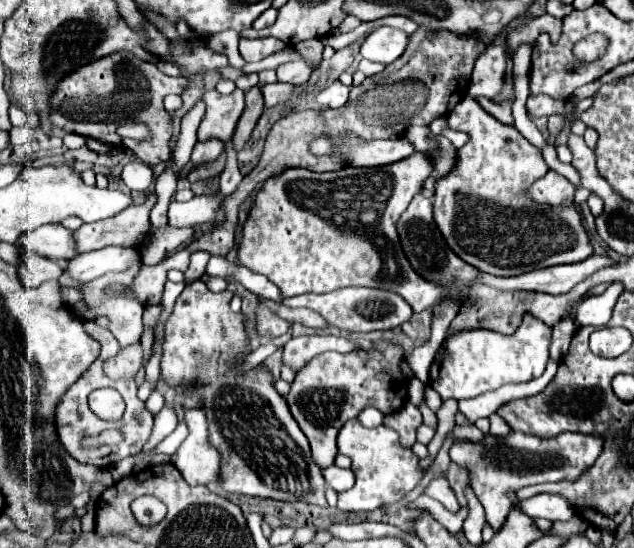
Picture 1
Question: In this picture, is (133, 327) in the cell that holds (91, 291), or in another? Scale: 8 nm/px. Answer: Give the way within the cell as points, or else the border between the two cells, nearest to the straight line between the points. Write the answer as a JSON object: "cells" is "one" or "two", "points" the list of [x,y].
{"cells":"one","points":[[115,311]]}

